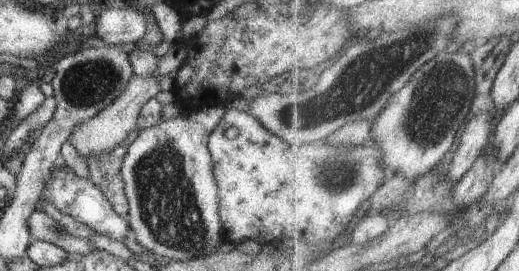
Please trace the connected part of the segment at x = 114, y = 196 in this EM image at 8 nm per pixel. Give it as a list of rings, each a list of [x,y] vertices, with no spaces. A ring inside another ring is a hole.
[[[126,138],[110,152],[104,152],[100,156],[90,154],[86,158],[90,180],[104,192],[104,196],[114,208],[114,212],[126,218],[128,218],[130,204],[126,198],[124,180],[122,179],[122,162],[126,158],[130,144],[132,144],[132,139]]]

